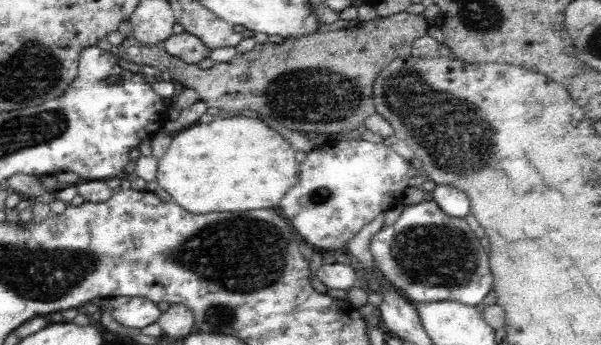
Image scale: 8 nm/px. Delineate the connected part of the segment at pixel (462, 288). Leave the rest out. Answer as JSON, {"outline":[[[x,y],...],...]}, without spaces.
{"outline":[[[434,199],[406,205],[400,218],[390,226],[382,228],[370,241],[373,263],[379,264],[384,278],[413,304],[416,302],[450,300],[475,307],[493,289],[493,276],[490,270],[489,249],[480,245],[474,229],[464,218],[452,218],[438,208]]]}

